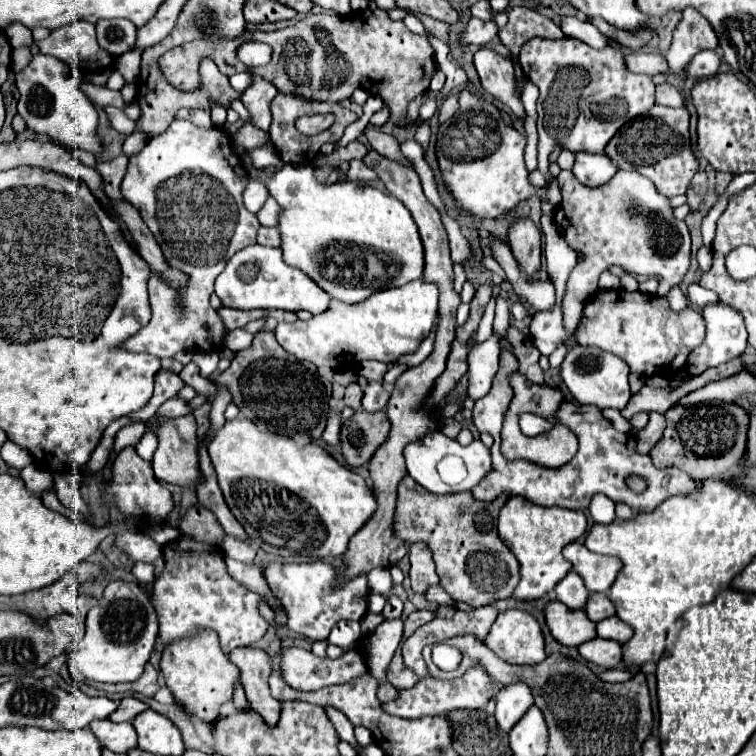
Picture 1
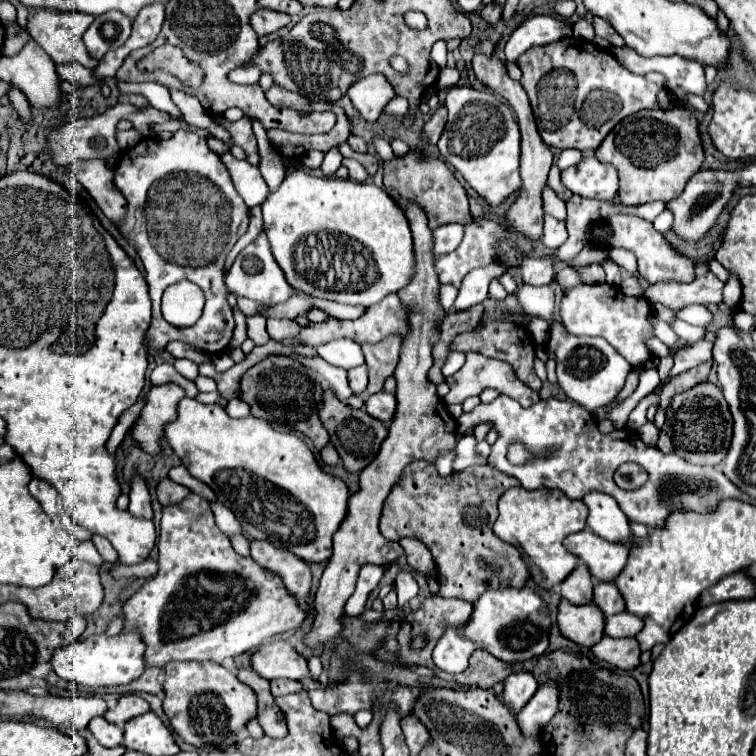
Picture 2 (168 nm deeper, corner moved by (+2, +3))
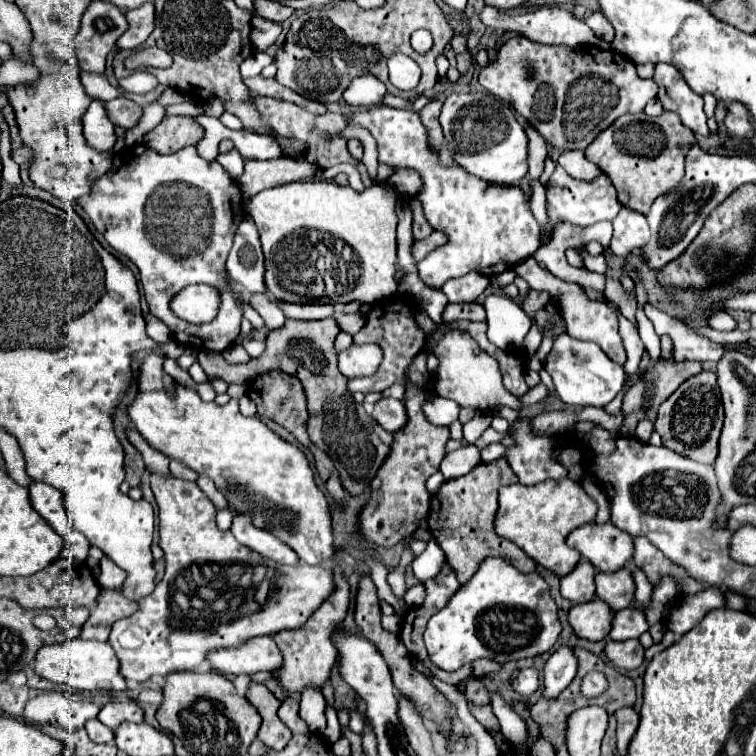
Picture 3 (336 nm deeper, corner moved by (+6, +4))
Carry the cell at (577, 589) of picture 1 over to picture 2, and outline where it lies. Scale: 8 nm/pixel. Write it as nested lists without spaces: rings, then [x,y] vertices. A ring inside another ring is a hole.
[[[578,564],[566,580],[560,584],[562,598],[566,598],[570,604],[590,604],[592,602],[592,576],[588,572],[586,564]]]

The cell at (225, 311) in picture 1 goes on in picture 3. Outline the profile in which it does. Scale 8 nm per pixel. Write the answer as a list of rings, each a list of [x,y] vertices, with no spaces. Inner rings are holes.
[[[280,303],[280,309],[290,319],[326,319],[334,313],[332,305],[296,305],[296,303]]]

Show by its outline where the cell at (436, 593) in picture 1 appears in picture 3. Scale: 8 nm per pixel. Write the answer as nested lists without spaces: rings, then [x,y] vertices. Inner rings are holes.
[[[327,705],[325,715],[327,719],[327,726],[323,735],[326,739],[328,739],[328,741],[334,743],[342,736],[341,725],[338,720],[337,712],[333,707]]]

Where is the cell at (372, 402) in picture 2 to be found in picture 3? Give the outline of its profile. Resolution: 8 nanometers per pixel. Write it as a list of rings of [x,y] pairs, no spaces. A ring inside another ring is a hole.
[[[382,397],[376,405],[374,405],[374,413],[372,417],[388,431],[388,433],[396,433],[406,425],[406,407],[402,401],[398,399],[386,399]]]

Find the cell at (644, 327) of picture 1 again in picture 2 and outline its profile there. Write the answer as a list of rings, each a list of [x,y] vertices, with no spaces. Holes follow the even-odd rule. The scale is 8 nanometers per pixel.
[[[580,284],[564,294],[560,316],[568,332],[576,336],[602,336],[634,368],[652,358],[646,340],[654,338],[654,324],[652,306],[646,302],[646,298],[626,298],[620,288],[610,284]]]

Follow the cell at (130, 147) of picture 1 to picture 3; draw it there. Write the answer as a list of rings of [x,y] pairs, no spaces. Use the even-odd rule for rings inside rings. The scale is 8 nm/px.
[[[92,101],[92,105],[88,107],[88,111],[82,119],[82,127],[84,127],[84,139],[92,149],[112,151],[112,147],[116,143],[114,125],[108,119],[105,108],[102,107],[100,101]]]

